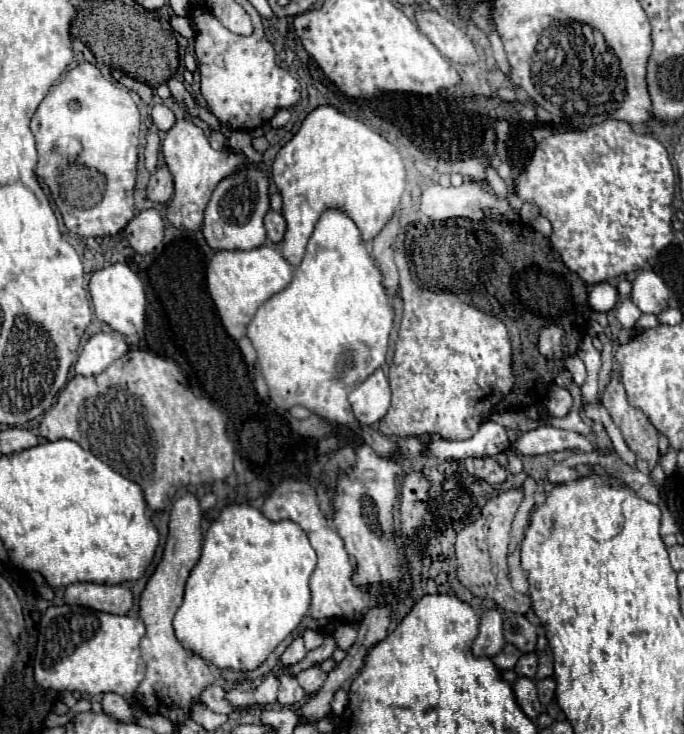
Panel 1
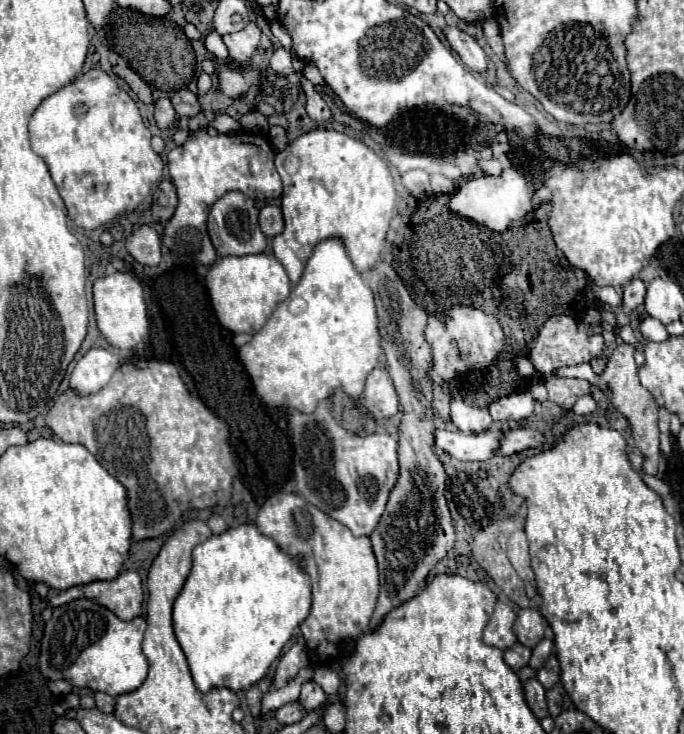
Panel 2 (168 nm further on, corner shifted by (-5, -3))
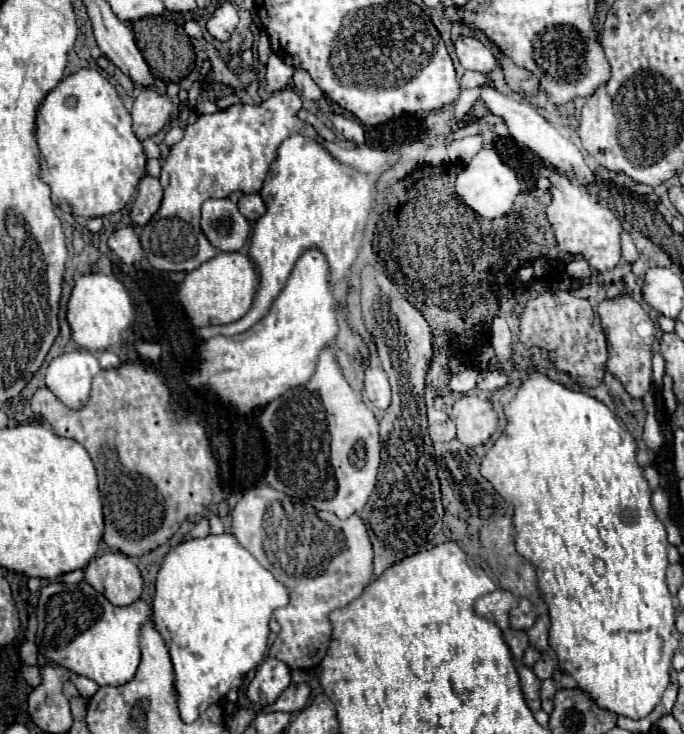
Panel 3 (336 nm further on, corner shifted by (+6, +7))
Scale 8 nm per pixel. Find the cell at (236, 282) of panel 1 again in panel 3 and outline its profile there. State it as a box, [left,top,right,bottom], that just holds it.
[178,252,260,326]

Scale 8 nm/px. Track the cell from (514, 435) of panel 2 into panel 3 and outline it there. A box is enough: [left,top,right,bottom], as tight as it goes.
[452,396,500,448]

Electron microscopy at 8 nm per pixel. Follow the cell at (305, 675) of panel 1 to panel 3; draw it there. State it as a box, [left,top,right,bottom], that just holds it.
[263,684,310,713]

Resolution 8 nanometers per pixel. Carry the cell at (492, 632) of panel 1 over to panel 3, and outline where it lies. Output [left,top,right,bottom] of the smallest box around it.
[474,590,518,630]

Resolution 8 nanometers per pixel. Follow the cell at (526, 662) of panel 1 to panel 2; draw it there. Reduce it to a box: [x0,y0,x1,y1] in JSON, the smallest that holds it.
[529,638,553,670]

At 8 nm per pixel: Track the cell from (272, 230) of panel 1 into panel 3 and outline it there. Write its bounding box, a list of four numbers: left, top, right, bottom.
[238,194,266,222]

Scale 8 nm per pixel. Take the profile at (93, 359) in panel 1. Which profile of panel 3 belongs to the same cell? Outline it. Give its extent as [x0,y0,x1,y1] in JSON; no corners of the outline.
[46,348,100,408]

